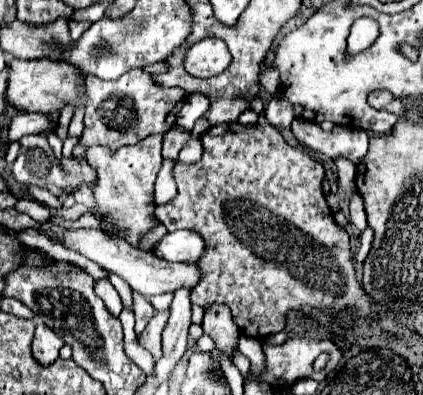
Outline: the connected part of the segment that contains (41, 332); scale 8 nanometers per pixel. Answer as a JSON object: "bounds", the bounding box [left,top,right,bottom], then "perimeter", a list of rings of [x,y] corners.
{"bounds":[31,324,65,366],"perimeter":[[[37,324],[35,328],[35,336],[33,336],[33,342],[31,342],[31,352],[33,352],[33,358],[43,364],[43,366],[49,366],[53,364],[57,358],[59,358],[59,350],[65,342],[51,330],[47,328],[45,324]]]}

